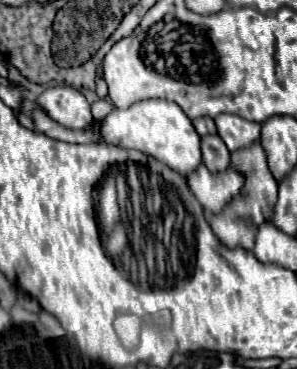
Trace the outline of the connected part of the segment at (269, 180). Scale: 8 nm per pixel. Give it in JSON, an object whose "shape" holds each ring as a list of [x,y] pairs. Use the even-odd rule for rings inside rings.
{"shape":[[[255,141],[247,149],[235,151],[231,155],[231,161],[247,161],[247,165],[239,165],[239,171],[245,173],[245,185],[243,185],[241,193],[237,197],[233,197],[231,203],[227,203],[223,207],[221,213],[217,213],[217,215],[211,217],[209,223],[211,223],[213,233],[219,237],[219,241],[223,245],[227,245],[229,249],[233,249],[233,247],[253,249],[253,241],[255,241],[257,227],[265,221],[265,215],[273,213],[275,197],[277,197],[277,181],[273,179],[269,167],[267,167],[265,151],[263,151],[263,147],[261,147],[259,141]]]}

